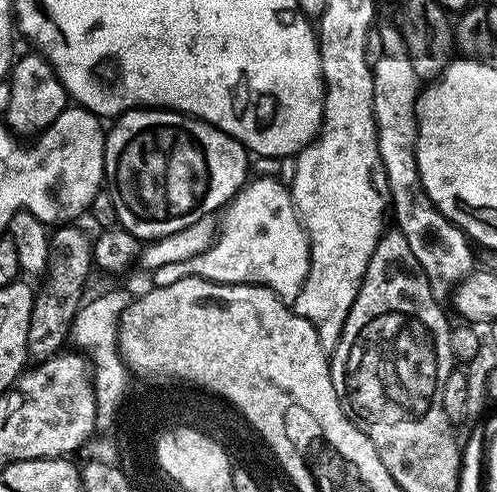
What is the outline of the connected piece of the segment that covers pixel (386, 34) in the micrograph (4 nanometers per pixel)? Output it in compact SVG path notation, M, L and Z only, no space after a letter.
M391 23L379 27L383 52L373 65L373 111L377 125L377 139L381 149L381 161L385 165L385 177L391 194L390 214L394 226L409 241L413 257L427 274L427 280L436 297L443 291L450 292L459 280L471 274L476 266L471 256L472 244L461 228L448 221L433 205L421 185L421 173L415 156L415 142L419 128L419 112L415 106L419 100L421 80L413 73L413 61L409 61L402 30Z

